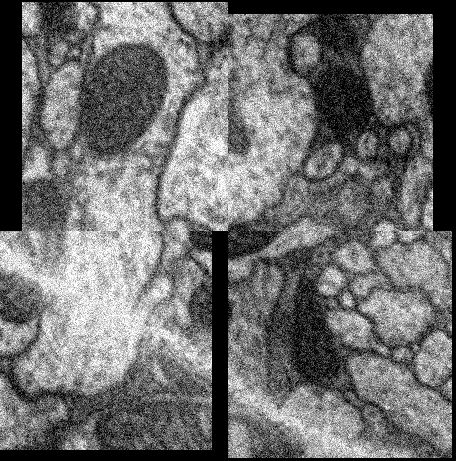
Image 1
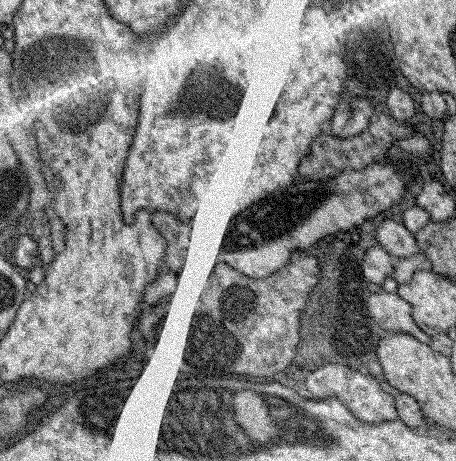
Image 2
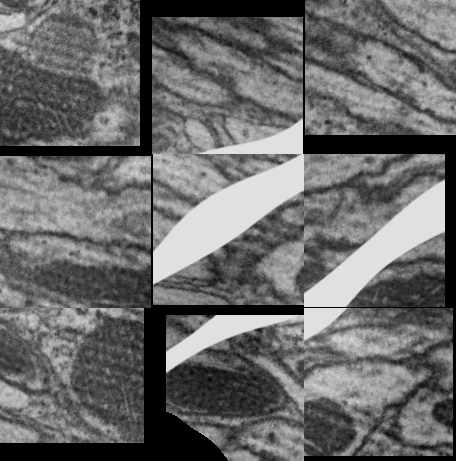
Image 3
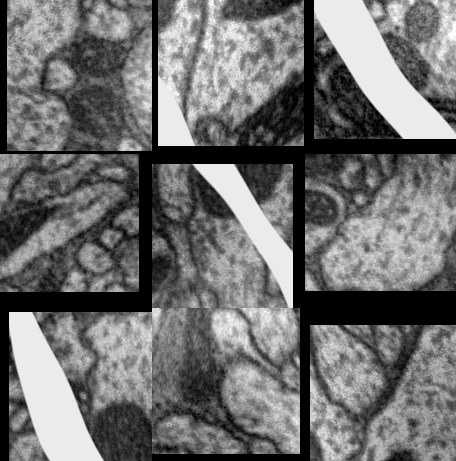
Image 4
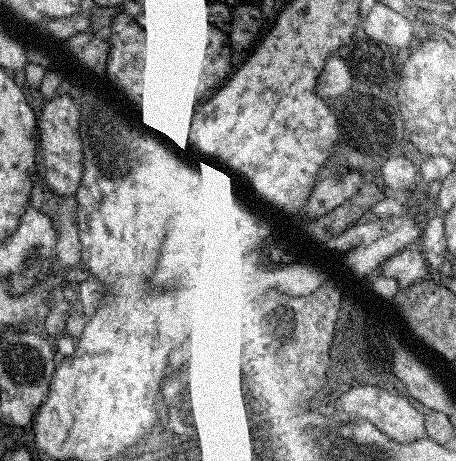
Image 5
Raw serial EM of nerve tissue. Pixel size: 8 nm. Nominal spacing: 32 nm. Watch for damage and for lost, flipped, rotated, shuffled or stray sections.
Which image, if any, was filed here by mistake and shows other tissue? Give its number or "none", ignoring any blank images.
3

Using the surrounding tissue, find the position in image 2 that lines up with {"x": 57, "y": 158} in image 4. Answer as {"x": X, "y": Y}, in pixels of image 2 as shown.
{"x": 348, "y": 126}

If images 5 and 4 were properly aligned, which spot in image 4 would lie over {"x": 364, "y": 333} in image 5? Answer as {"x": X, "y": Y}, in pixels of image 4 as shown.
{"x": 185, "y": 345}

